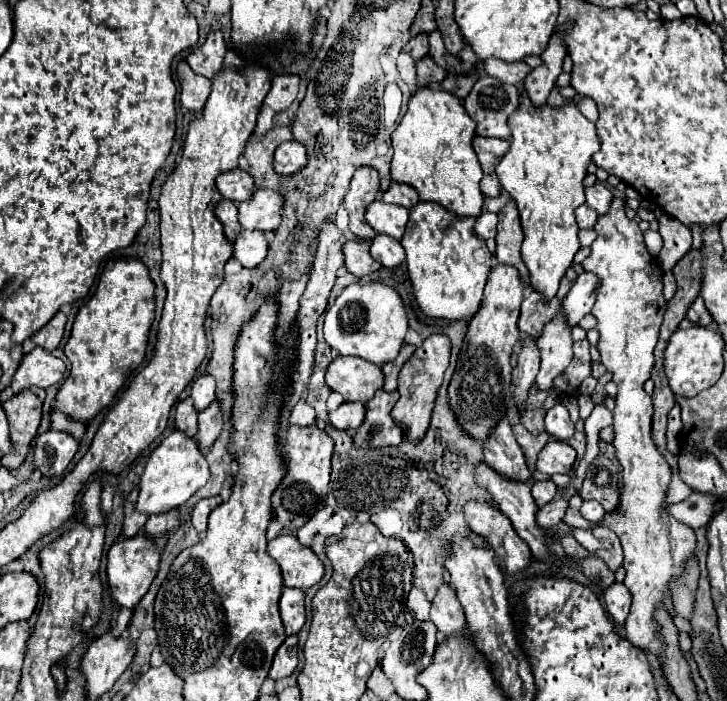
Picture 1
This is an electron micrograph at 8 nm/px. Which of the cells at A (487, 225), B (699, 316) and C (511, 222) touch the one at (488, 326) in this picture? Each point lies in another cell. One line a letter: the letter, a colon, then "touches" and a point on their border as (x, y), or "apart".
A: apart
B: apart
C: touches (516, 269)

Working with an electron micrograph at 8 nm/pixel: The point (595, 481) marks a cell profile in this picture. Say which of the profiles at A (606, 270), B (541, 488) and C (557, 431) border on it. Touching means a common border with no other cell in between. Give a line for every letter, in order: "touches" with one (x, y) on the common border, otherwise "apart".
A: touches (618, 502)
B: apart
C: apart

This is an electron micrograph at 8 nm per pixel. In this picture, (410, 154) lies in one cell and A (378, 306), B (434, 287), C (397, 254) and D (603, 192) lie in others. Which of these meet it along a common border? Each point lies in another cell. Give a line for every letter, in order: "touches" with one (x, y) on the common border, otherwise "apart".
A: apart
B: touches (432, 201)
C: apart
D: apart

